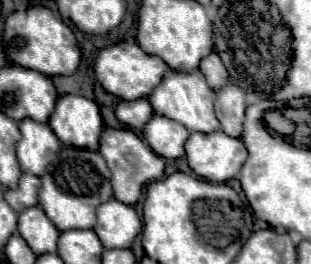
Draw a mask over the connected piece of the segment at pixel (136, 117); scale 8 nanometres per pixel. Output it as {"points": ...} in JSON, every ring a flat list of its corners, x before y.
{"points":[[148,99,120,101,116,107,118,121,126,123,132,129,142,129,146,125,146,121,150,121,152,115,154,115,154,111,152,111,152,105,148,103]]}

